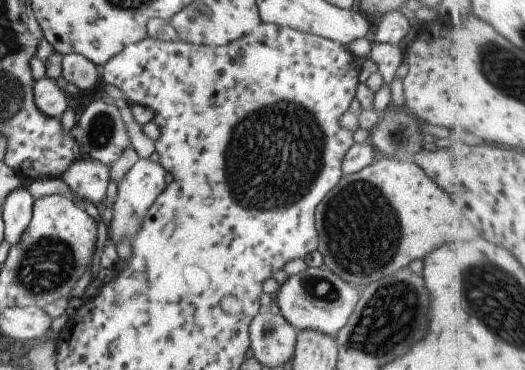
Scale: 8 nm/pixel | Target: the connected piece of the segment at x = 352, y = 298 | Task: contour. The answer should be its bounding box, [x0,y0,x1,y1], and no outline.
[274,262,359,337]

